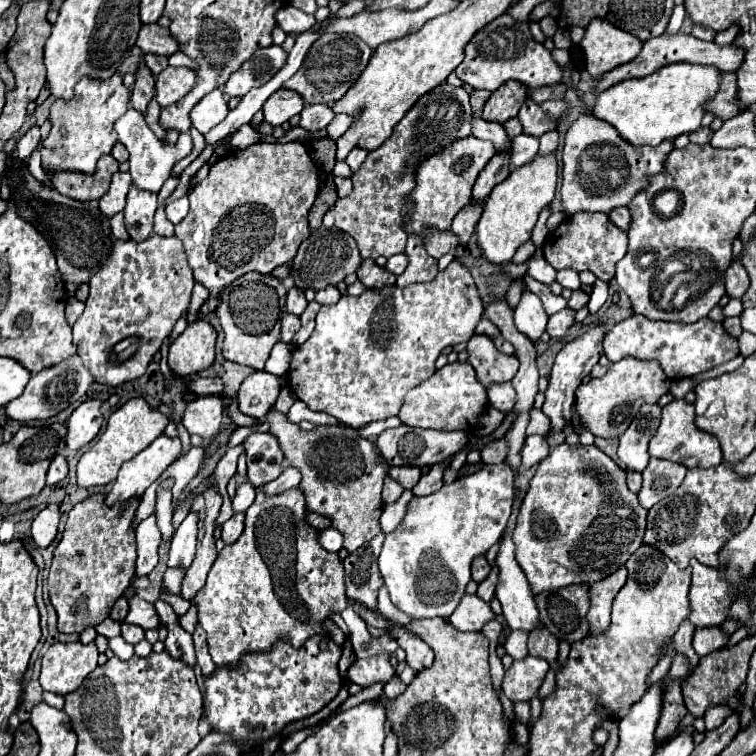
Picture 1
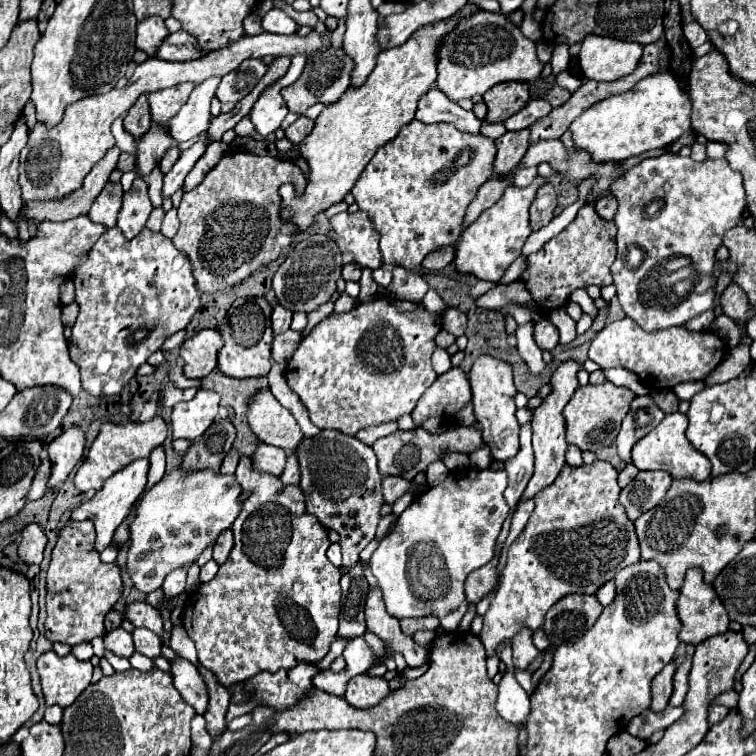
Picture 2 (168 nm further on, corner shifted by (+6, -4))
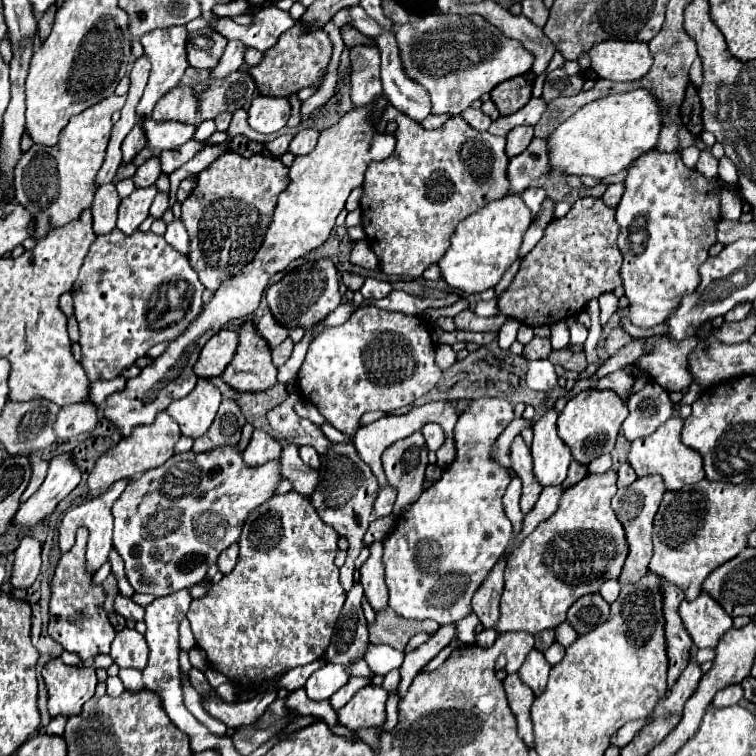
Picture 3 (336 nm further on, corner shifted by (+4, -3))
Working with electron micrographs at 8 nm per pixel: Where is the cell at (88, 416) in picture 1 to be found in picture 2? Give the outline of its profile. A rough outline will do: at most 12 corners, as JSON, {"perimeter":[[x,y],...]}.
{"perimeter":[[72,424],[48,444],[52,490],[82,458],[86,434]]}

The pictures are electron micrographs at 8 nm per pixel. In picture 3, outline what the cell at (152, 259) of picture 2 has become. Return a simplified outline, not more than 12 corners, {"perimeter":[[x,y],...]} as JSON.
{"perimeter":[[96,237],[70,293],[82,367],[178,339],[204,285],[164,237]]}

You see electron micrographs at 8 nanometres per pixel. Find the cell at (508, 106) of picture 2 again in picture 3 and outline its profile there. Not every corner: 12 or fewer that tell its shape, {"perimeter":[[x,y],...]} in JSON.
{"perimeter":[[532,71],[492,89],[500,115],[512,115],[530,101]]}

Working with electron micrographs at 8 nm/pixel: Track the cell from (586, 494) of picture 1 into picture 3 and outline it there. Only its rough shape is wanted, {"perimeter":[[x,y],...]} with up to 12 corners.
{"perimeter":[[616,471],[586,475],[510,553],[498,633],[556,629],[618,579]]}

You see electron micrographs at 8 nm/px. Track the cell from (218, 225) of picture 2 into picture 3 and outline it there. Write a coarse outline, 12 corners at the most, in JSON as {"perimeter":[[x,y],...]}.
{"perimeter":[[234,151],[182,203],[190,267],[218,285],[252,261],[288,185]]}

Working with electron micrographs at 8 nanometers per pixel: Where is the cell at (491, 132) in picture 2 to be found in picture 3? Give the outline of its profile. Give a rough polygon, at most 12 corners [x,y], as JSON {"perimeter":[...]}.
{"perimeter":[[468,109],[462,117],[478,131],[488,131],[490,121],[480,109]]}

